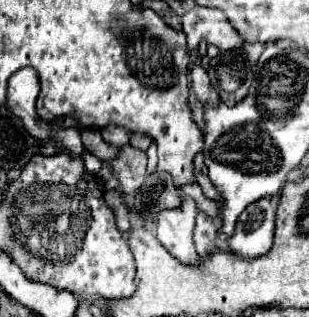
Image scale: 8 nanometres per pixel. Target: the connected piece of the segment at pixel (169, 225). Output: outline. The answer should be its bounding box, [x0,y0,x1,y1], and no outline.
[153,197,199,265]

